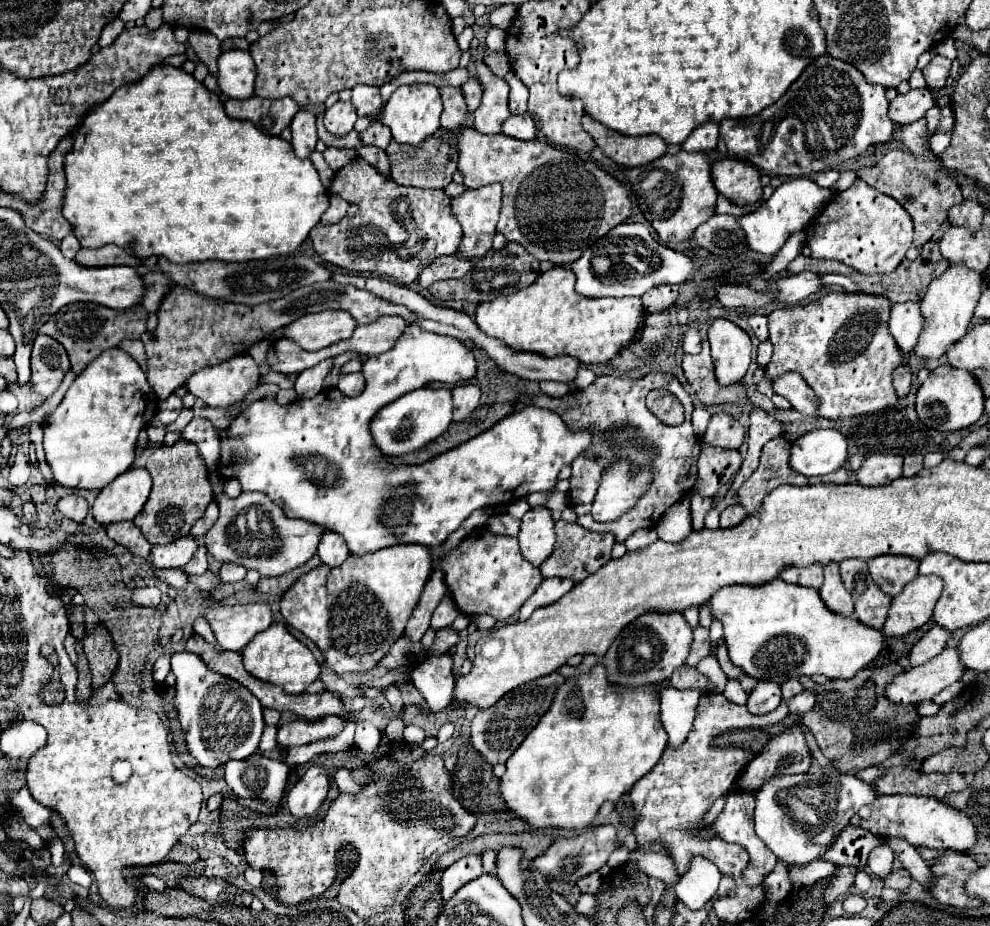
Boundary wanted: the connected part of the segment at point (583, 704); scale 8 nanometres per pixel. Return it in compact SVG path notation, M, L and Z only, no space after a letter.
M597 665L591 673L567 679L567 683L559 687L547 715L543 715L541 723L507 759L507 771L501 777L499 793L513 817L525 821L529 827L585 829L593 823L603 803L615 803L657 765L665 747L667 733L659 719L659 699L653 685L637 689L609 685L603 665Z

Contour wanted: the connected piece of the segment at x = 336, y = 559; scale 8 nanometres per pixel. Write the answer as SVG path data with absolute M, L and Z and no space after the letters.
M327 531L319 543L319 551L317 555L321 557L321 561L329 567L339 567L347 557L349 557L349 549L345 545L345 539L339 533L331 533Z

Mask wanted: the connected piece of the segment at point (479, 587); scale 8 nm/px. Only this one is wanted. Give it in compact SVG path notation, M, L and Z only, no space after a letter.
M477 527L473 529L457 547L453 547L449 553L443 553L443 547L433 547L431 549L431 557L433 557L433 569L441 569L445 573L445 583L451 591L453 603L457 605L457 609L469 617L473 615L493 615L497 621L505 621L509 617L513 617L521 605L529 599L531 593L535 593L535 589L539 587L539 583L543 581L541 573L537 567L531 567L523 555L519 555L519 545L515 537L503 537L503 535L493 535L487 527Z

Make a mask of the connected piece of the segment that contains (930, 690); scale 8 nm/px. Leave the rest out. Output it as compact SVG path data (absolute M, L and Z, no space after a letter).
M945 648L927 663L899 673L885 689L887 699L899 705L917 705L933 699L939 691L961 679L965 667L960 662L957 648Z

